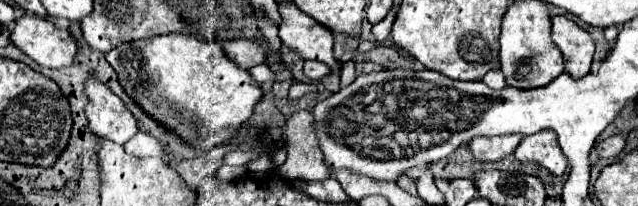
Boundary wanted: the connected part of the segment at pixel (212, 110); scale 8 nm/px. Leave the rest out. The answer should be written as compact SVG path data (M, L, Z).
M183 33L155 35L119 45L107 53L107 61L119 73L127 95L149 115L189 139L195 149L225 143L251 117L255 103L263 95L249 71L229 61L215 41L201 41Z

